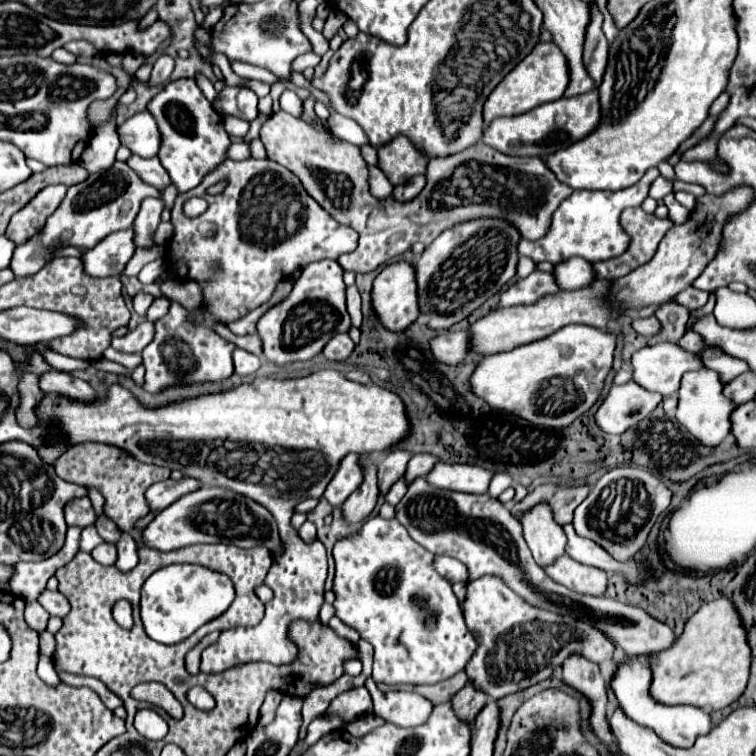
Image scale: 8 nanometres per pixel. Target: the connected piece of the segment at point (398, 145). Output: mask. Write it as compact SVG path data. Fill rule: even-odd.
M404 136L392 140L392 144L384 144L378 148L378 168L386 174L392 186L406 182L416 174L424 174L428 158L420 156Z

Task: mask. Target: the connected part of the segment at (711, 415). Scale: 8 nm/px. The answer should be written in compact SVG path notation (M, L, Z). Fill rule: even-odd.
M702 368L696 372L686 372L678 390L678 410L676 420L704 446L718 446L730 434L730 414L734 404L722 396L722 382L716 372Z

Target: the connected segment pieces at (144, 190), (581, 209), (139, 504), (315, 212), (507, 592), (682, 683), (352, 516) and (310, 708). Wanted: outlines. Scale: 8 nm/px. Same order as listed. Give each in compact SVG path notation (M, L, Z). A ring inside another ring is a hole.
M114 162L108 170L90 174L84 182L78 182L68 188L66 198L56 208L56 212L46 218L46 224L40 232L36 232L30 240L16 246L12 264L10 264L12 272L16 276L36 274L40 268L44 268L44 264L48 264L54 258L54 254L60 248L74 246L74 248L86 250L96 246L110 232L130 228L140 210L140 202L146 196L160 196L160 192L144 184L136 176L136 172L128 168L126 162Z
M650 168L646 176L632 188L624 188L618 192L590 192L590 190L574 190L572 196L568 196L560 208L554 212L552 222L548 232L538 238L538 240L518 240L518 256L528 256L534 260L534 264L540 264L544 260L552 264L560 264L572 256L580 256L588 262L600 262L612 256L620 256L626 250L626 232L618 228L618 218L622 210L630 206L640 206L644 198L648 196L650 188L650 197L654 200L662 200L666 194L674 192L672 180L658 176L660 172L656 168ZM658 176L658 178L656 178ZM596 198L596 200L594 200Z
M82 442L72 446L64 456L60 456L54 462L56 474L74 484L90 486L100 490L100 494L106 498L106 514L123 531L135 536L138 531L135 523L150 512L144 492L150 484L166 480L170 476L168 468L156 466L156 464L144 464L136 460L132 454L124 452L122 448L114 448L112 444L98 444L98 442Z
M246 158L242 162L224 160L220 166L210 170L204 180L188 190L176 196L170 222L174 226L174 234L166 246L166 272L174 274L180 280L192 280L198 282L202 288L202 304L196 310L190 310L192 324L214 328L216 324L228 326L234 320L244 318L248 312L258 308L260 304L268 302L276 284L286 280L294 270L302 270L312 262L320 260L338 260L338 256L348 254L358 244L358 232L338 224L302 186L302 182L284 166L272 162L272 160L254 160ZM226 178L228 186L222 194L210 196L206 192L208 186L216 184L218 180ZM200 196L208 202L208 210L198 218L186 218L182 214L184 200ZM214 266L220 266L220 270L214 270Z
M482 576L480 580L468 582L468 594L462 606L468 630L478 634L478 648L464 670L468 682L492 700L526 690L528 686L550 678L554 668L562 666L572 654L580 654L586 660L600 664L610 660L614 652L612 642L602 632L596 632L596 628L530 606L496 576Z
M720 598L704 604L686 622L682 636L670 648L650 654L650 670L650 696L660 704L692 704L704 710L710 708L712 712L736 702L748 682L750 648L740 626L740 616L736 616L730 600Z
M362 456L362 466L364 466L364 484L356 492L352 492L342 504L342 520L346 524L364 522L374 510L376 500L378 500L376 466L366 456Z
M344 674L344 676L340 676L338 680L334 680L332 684L328 684L328 686L324 686L324 688L318 688L318 690L310 692L310 694L304 698L304 706L302 706L302 720L304 720L304 722L302 722L302 728L300 728L299 739L306 736L308 724L328 708L330 700L336 698L340 692L352 688L352 686L354 686L352 676Z

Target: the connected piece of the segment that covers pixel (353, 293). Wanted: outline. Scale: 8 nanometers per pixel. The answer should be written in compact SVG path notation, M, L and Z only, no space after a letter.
M348 286L346 288L346 306L348 306L348 314L352 318L352 324L356 328L360 328L362 324L362 312L360 312L360 294L356 286Z

